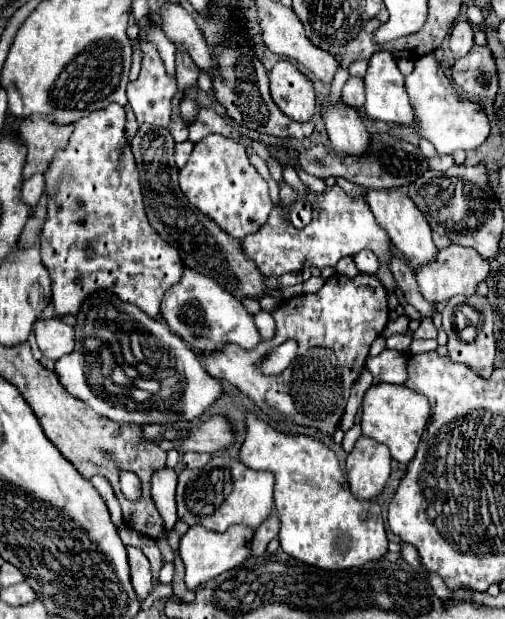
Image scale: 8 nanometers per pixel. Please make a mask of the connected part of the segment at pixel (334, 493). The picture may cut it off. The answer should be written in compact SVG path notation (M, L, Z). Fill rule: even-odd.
M247 413L247 435L239 449L239 461L249 469L271 471L275 475L275 509L281 519L279 543L287 555L319 569L339 571L361 567L387 553L387 535L379 505L375 501L357 501L351 495L335 453L323 441L301 433L275 431L253 413Z

